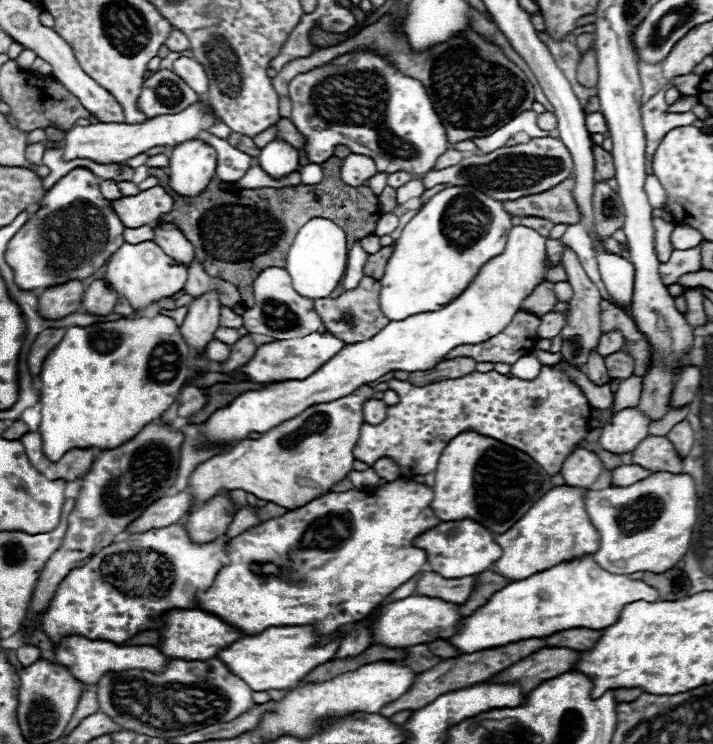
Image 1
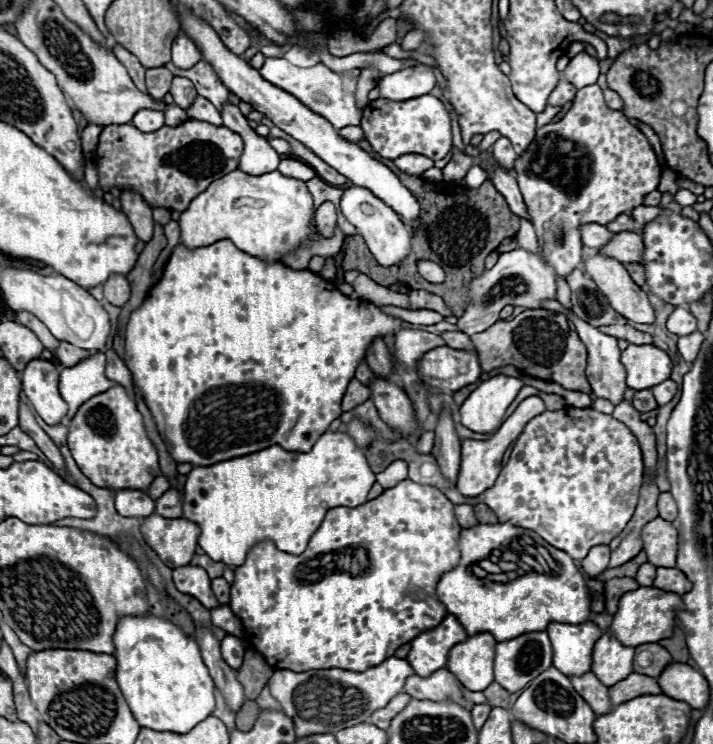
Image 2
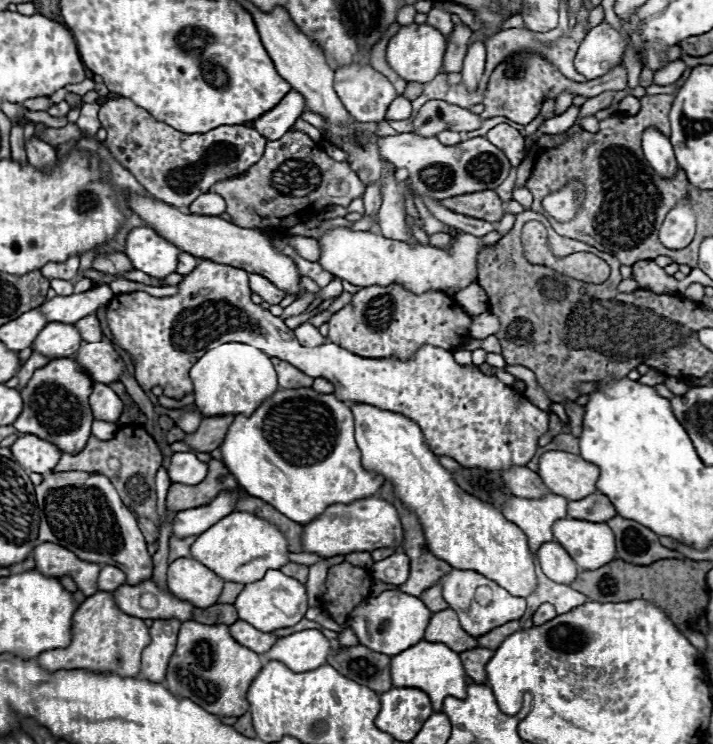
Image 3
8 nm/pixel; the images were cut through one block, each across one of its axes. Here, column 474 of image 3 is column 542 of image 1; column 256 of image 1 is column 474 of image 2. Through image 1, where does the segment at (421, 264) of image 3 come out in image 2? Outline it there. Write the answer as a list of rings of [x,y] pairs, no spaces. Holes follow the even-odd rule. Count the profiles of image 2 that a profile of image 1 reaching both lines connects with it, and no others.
[[[494,376],[478,384],[478,388],[460,406],[460,422],[472,432],[494,432],[514,402],[518,392],[526,386],[526,380],[512,376]]]

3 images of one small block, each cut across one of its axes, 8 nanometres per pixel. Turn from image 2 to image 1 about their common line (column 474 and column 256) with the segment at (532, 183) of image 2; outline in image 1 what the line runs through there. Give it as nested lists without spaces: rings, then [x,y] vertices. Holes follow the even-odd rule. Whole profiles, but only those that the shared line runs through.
[[[266,268],[264,272],[258,274],[252,288],[254,288],[254,306],[242,314],[244,328],[250,334],[264,334],[278,340],[288,340],[308,336],[308,332],[314,330],[326,330],[326,326],[320,322],[318,314],[312,308],[312,300],[296,294],[296,290],[292,288],[292,280],[284,268]]]

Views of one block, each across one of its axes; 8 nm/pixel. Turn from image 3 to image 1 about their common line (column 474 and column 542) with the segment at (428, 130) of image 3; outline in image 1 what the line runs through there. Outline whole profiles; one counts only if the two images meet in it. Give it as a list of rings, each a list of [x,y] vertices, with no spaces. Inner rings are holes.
[[[544,112],[544,114],[538,114],[538,126],[542,130],[556,130],[558,120],[556,120],[556,116],[552,112]]]

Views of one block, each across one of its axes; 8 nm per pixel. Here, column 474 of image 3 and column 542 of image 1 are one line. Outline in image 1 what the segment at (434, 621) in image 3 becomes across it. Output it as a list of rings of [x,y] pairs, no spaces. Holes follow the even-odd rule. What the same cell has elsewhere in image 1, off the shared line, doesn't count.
[[[528,638],[528,640],[520,640],[520,642],[512,642],[512,644],[506,644],[506,646],[498,646],[498,648],[486,648],[486,650],[478,650],[478,652],[472,652],[472,654],[462,654],[458,658],[448,658],[448,660],[442,660],[440,664],[436,664],[434,668],[426,670],[426,672],[420,672],[414,680],[414,684],[408,688],[408,692],[404,692],[398,700],[394,700],[392,704],[384,706],[380,710],[382,716],[390,718],[394,716],[396,712],[402,712],[402,710],[418,710],[426,704],[430,704],[432,700],[436,700],[438,696],[446,694],[446,692],[454,692],[454,690],[462,690],[462,688],[468,688],[468,686],[474,686],[482,680],[488,680],[490,676],[494,676],[496,672],[502,672],[504,668],[516,664],[518,660],[522,660],[524,656],[532,654],[532,652],[538,652],[540,648],[546,646],[546,640],[544,638]]]

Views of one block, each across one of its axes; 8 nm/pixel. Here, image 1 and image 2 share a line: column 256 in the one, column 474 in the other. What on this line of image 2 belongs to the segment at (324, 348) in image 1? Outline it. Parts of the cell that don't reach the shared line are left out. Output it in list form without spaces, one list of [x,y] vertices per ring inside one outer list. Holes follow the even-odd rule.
[[[438,346],[422,356],[418,372],[430,388],[456,392],[468,384],[474,384],[482,374],[482,368],[476,350]]]

